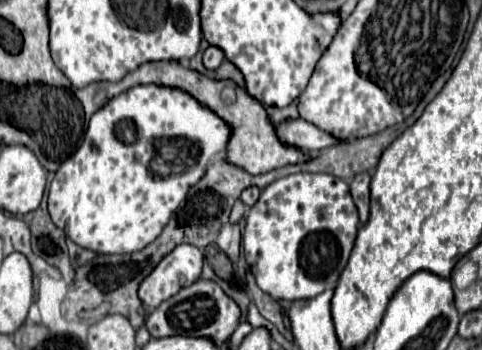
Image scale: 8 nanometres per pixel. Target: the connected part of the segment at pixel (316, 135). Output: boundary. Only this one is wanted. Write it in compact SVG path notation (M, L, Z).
M287 118L285 122L279 122L273 126L275 134L279 138L281 144L285 146L293 146L305 152L313 152L313 150L321 150L325 146L333 146L339 144L333 136L325 134L323 130L319 130L317 126L313 126L311 122L303 120L303 118Z

